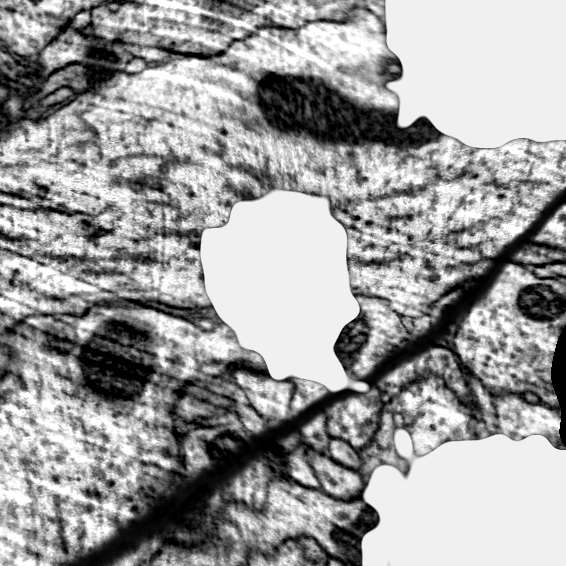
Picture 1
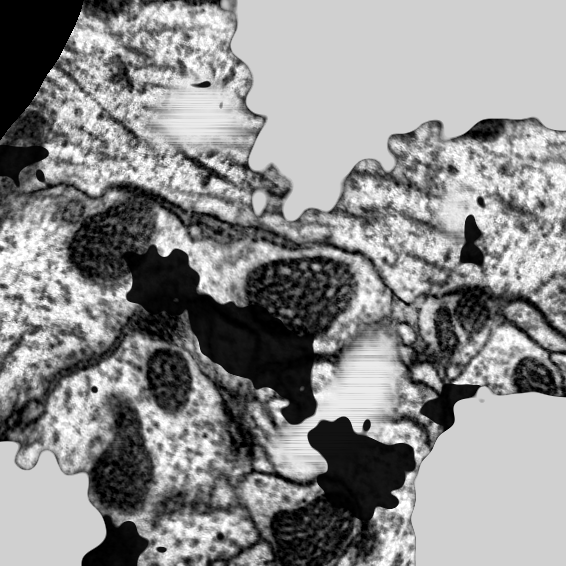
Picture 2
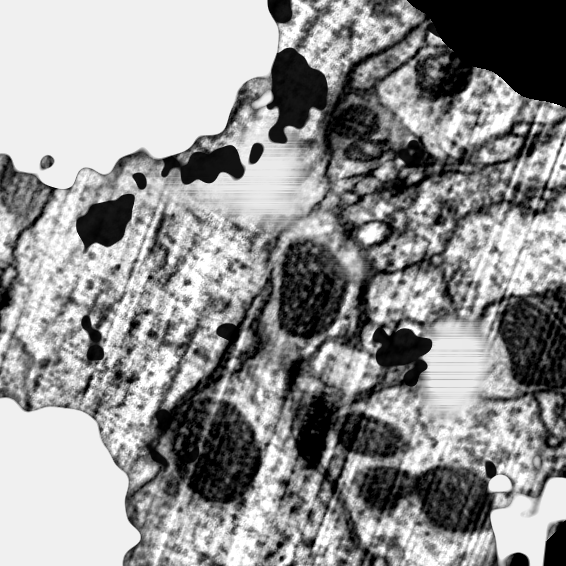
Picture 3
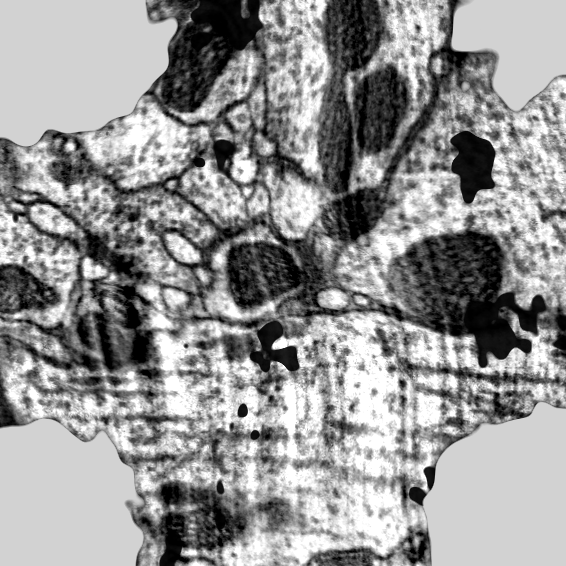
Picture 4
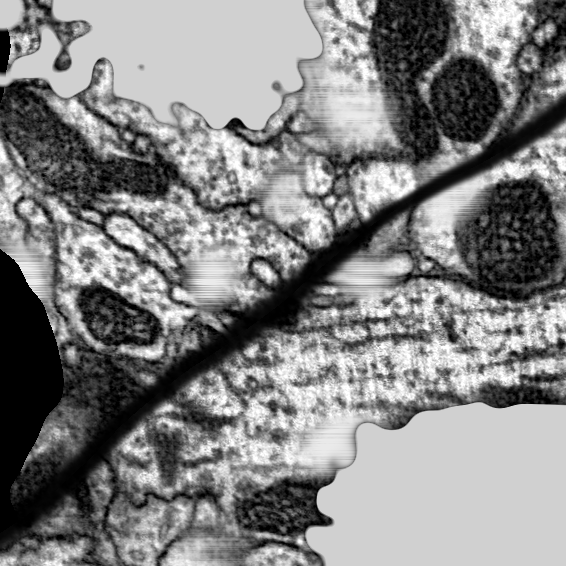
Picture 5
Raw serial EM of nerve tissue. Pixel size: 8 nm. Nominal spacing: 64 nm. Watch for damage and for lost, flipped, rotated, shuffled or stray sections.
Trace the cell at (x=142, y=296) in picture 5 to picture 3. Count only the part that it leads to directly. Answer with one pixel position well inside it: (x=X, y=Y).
(x=454, y=102)

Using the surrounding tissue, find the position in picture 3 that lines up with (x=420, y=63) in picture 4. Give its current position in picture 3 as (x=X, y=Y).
(x=391, y=550)

